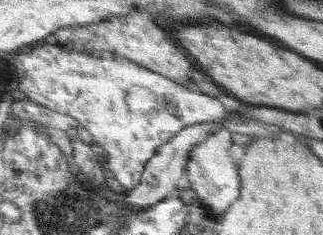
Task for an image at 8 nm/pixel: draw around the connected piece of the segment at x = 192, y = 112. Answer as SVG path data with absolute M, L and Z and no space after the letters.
M40 42L26 50L21 50L21 53L17 52L16 62L20 71L20 90L25 93L26 98L65 115L73 115L81 122L81 125L94 137L95 143L104 148L107 168L114 173L128 194L142 183L147 163L155 156L157 150L177 136L178 132L185 129L187 125L219 121L231 132L253 137L273 135L280 130L288 132L285 127L281 128L279 125L265 126L257 120L237 116L234 114L236 104L233 104L233 101L211 98L193 86L183 85L167 78L166 75L157 74L155 70L143 68L137 62L131 62L116 52L105 50L94 54L69 50L61 44Z

